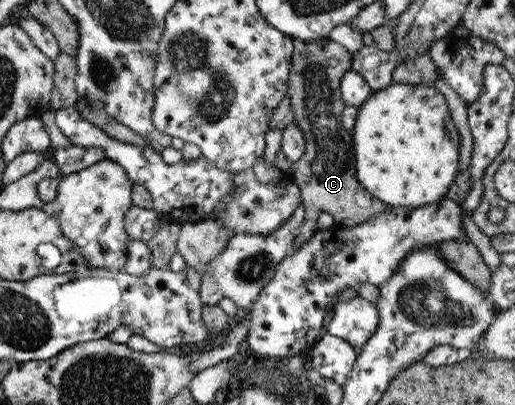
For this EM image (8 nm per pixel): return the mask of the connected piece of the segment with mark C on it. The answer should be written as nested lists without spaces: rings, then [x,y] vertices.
[[[328,37],[305,41],[292,39],[292,44],[286,95],[293,111],[293,122],[304,137],[304,154],[285,172],[290,174],[292,182],[298,187],[305,217],[292,241],[290,252],[299,250],[312,238],[316,215],[320,211],[332,215],[338,225],[352,228],[386,210],[386,205],[366,192],[356,180],[352,137],[340,123],[345,105],[340,99],[339,80],[350,69],[350,53]]]

